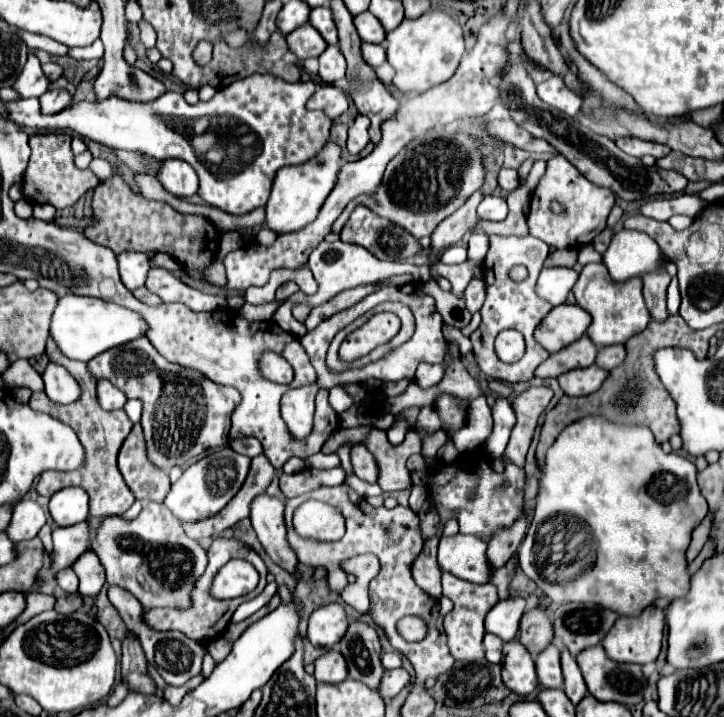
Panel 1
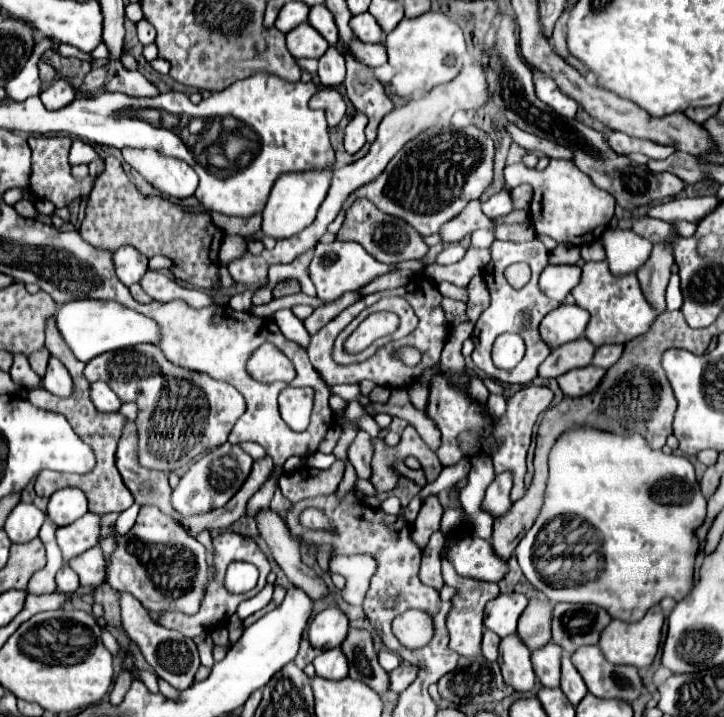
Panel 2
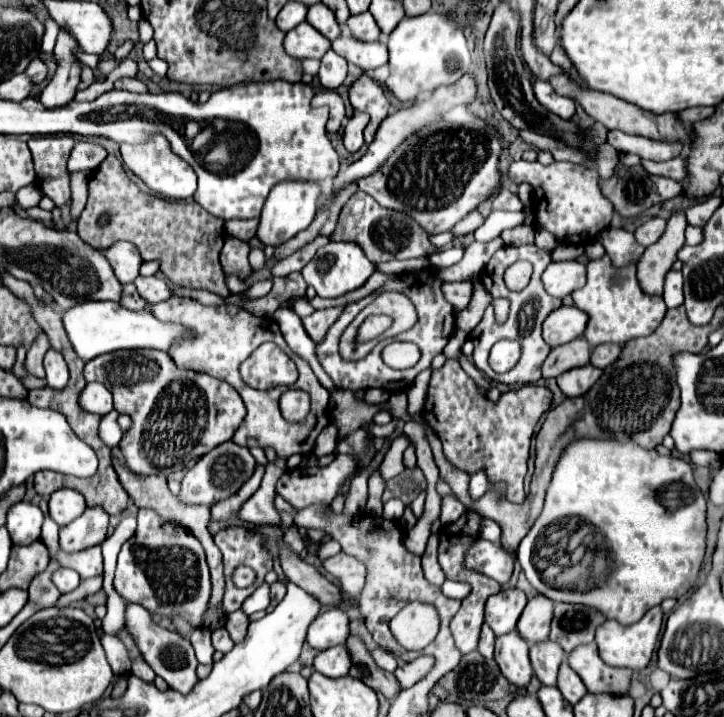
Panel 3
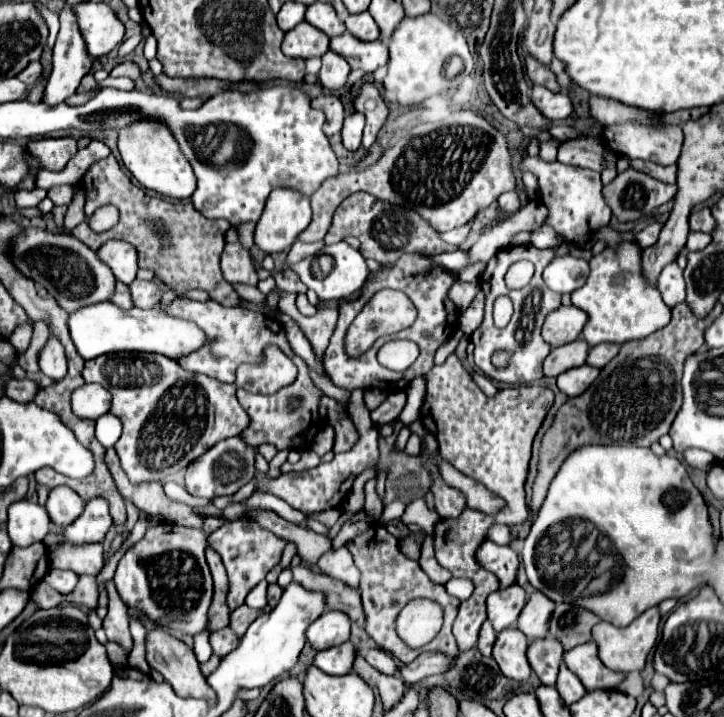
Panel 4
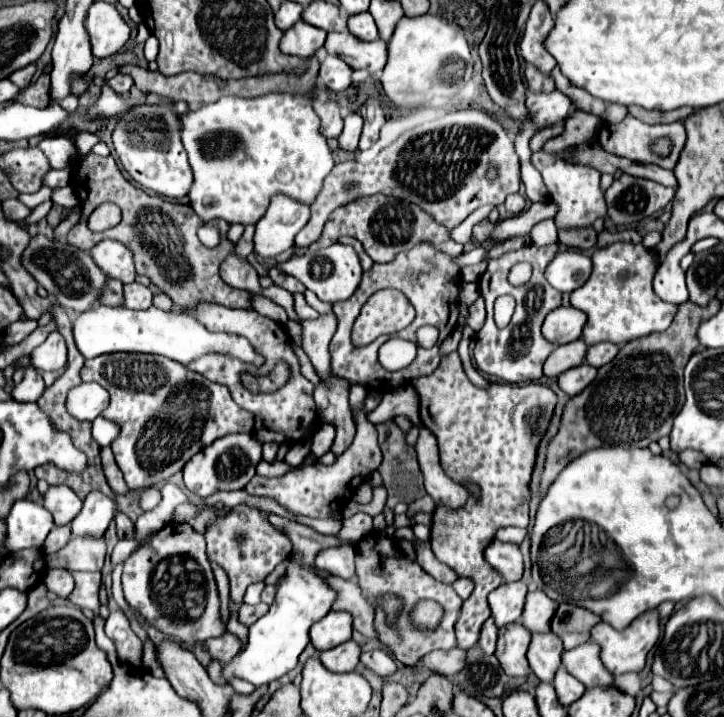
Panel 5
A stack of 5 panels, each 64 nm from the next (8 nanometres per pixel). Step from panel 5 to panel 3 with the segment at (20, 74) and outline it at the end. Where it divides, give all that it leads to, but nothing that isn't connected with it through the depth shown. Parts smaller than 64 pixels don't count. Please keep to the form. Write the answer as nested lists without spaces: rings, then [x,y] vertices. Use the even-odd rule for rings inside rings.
[[[36,58],[36,60],[32,60],[30,66],[26,68],[26,74],[34,80],[34,84],[42,84],[42,82],[46,80],[46,76],[48,76],[48,66],[46,66],[40,58]]]

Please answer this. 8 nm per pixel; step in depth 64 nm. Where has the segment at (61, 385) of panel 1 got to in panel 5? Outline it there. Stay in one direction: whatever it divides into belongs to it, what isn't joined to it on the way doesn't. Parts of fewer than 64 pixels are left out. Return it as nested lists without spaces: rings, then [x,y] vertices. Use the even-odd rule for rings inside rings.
[[[58,332],[48,334],[46,342],[34,348],[32,366],[42,372],[58,372],[66,366],[66,344]]]

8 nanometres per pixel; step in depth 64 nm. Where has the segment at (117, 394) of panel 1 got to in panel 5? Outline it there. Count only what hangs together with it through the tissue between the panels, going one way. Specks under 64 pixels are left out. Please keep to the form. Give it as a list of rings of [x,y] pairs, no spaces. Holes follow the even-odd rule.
[[[80,384],[68,392],[66,408],[76,420],[94,420],[104,412],[108,406],[108,390],[104,390],[100,384]]]

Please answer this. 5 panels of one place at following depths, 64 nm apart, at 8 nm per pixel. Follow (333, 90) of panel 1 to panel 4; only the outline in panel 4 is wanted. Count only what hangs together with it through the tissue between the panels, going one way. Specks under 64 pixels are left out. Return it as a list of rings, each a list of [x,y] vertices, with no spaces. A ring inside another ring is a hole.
[[[322,94],[312,100],[312,106],[318,110],[326,112],[326,124],[324,132],[326,136],[332,136],[342,130],[342,120],[344,120],[344,106],[334,94]]]

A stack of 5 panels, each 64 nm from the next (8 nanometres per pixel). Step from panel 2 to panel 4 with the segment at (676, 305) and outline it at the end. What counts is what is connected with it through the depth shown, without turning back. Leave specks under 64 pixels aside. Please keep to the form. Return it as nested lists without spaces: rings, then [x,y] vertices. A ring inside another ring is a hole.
[[[676,262],[668,264],[664,268],[664,272],[660,274],[658,290],[662,294],[662,300],[670,308],[684,302],[684,298],[686,298],[686,294],[684,294],[684,278],[682,278],[682,270],[676,266]]]

